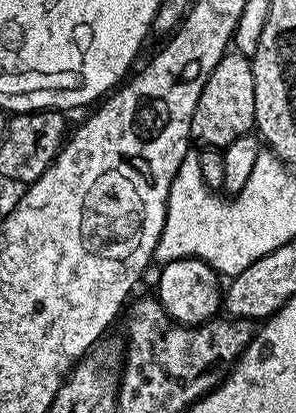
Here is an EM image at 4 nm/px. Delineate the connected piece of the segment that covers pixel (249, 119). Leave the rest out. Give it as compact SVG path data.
M226 52L215 64L215 72L203 84L195 116L191 120L190 139L201 148L224 148L239 136L250 133L255 126L255 80L253 64L240 52Z

